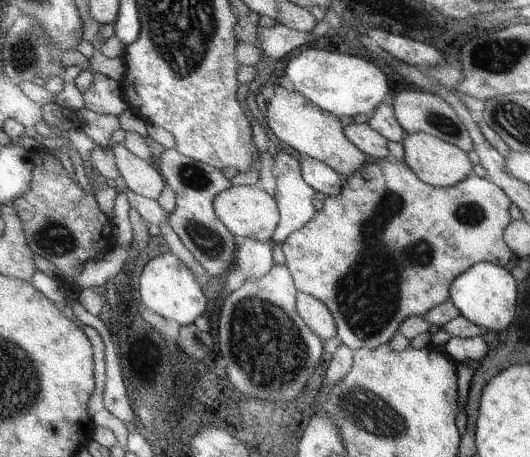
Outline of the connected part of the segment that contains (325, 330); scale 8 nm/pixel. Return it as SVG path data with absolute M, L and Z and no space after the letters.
M298 291L297 308L303 320L306 320L306 323L320 337L323 337L323 340L329 340L329 338L337 336L338 326L334 315L330 311L330 308L327 308L327 305L323 304L322 300Z

